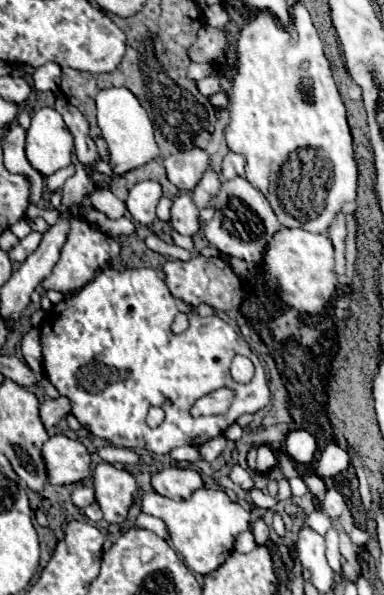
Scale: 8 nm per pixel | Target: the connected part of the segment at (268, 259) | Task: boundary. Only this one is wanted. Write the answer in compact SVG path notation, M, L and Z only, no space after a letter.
M282 227L280 231L274 233L272 241L266 245L262 261L266 285L278 297L282 297L286 305L306 313L320 313L338 291L338 281L332 273L332 267L334 267L334 247L328 237L288 227Z

